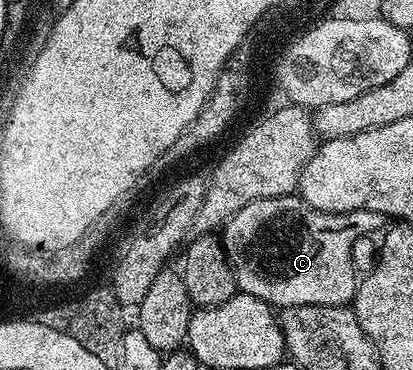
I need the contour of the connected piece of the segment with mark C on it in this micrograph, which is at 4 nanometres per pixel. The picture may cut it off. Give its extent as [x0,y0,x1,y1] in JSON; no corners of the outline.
[221,194,383,308]

